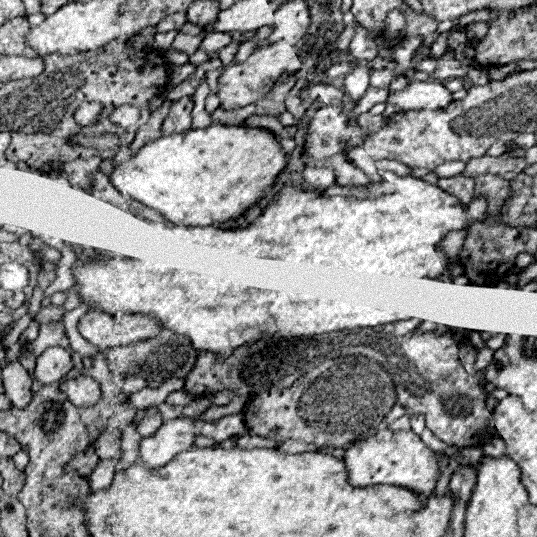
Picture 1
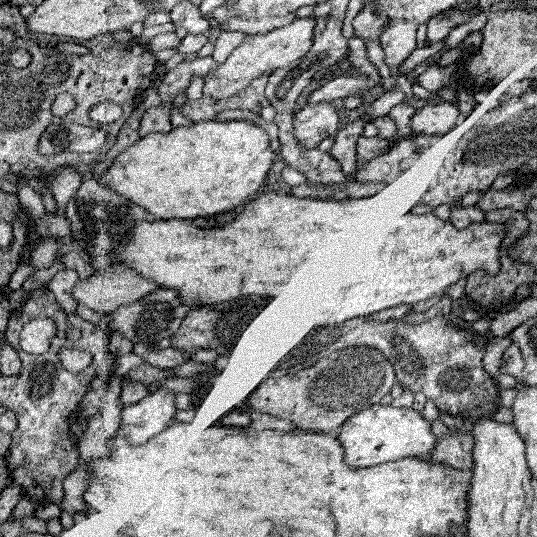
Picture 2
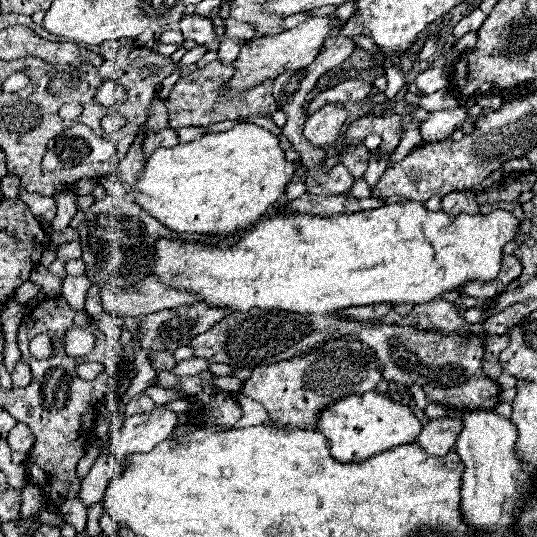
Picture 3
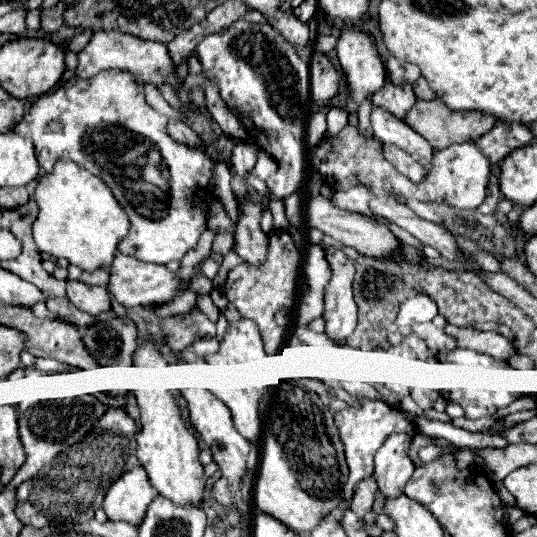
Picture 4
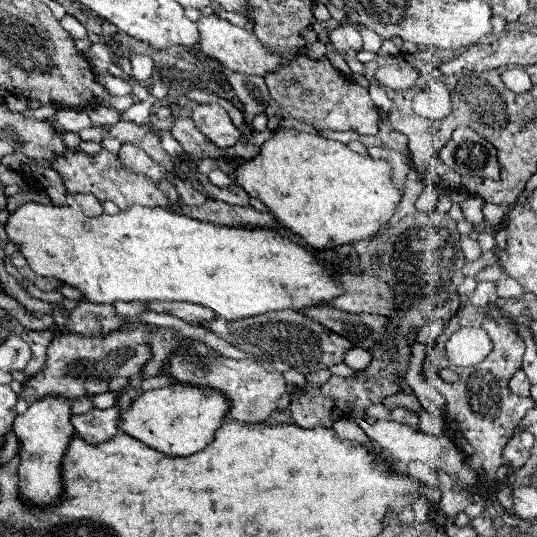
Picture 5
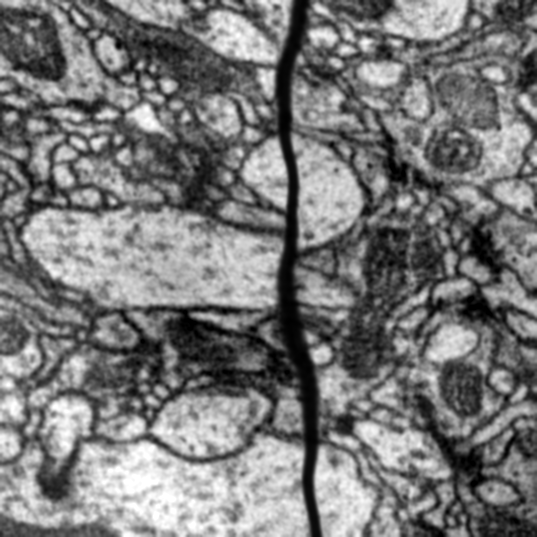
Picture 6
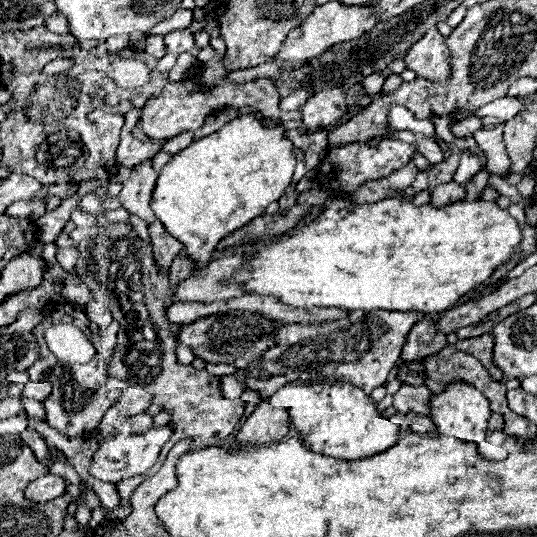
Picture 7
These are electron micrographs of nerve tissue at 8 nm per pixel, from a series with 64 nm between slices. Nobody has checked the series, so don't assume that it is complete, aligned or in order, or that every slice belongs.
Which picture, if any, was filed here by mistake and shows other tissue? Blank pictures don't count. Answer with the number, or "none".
4

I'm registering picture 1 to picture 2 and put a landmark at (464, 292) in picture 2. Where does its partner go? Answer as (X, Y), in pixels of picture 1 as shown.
(459, 258)

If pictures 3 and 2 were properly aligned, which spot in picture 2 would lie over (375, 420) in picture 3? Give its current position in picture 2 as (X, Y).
(383, 428)

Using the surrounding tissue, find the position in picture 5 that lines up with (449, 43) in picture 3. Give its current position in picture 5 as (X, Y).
(94, 49)

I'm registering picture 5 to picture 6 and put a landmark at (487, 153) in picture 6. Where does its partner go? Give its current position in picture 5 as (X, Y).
(503, 159)

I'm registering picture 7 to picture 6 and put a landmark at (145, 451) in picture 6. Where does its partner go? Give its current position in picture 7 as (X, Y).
(414, 452)

